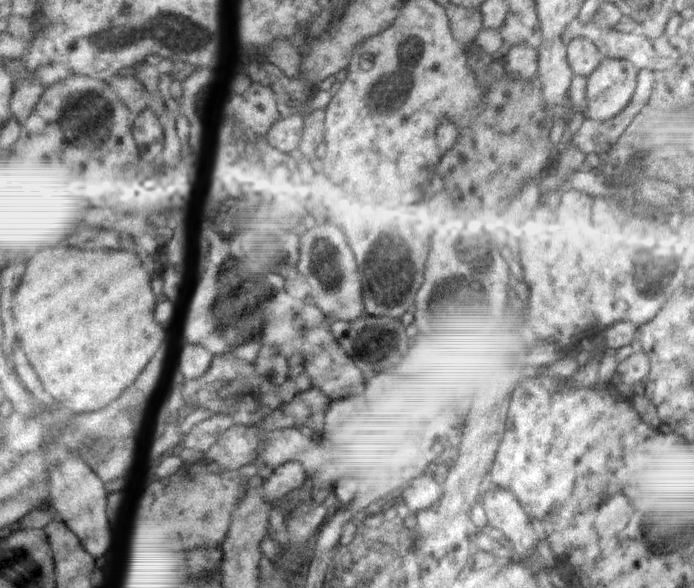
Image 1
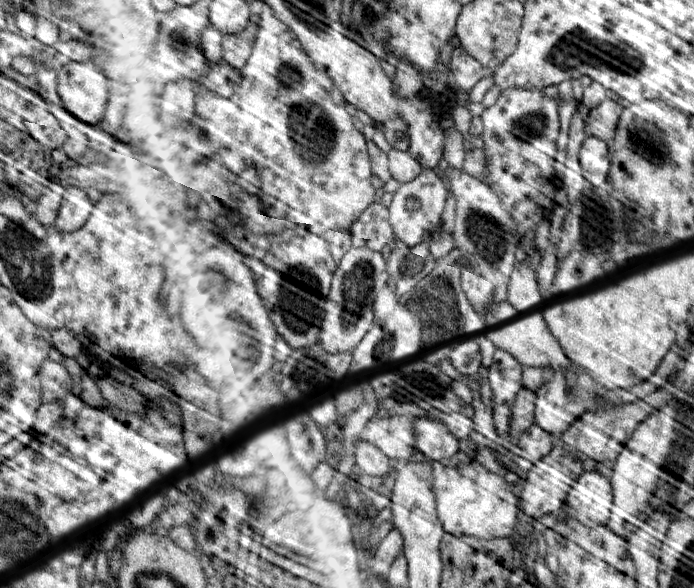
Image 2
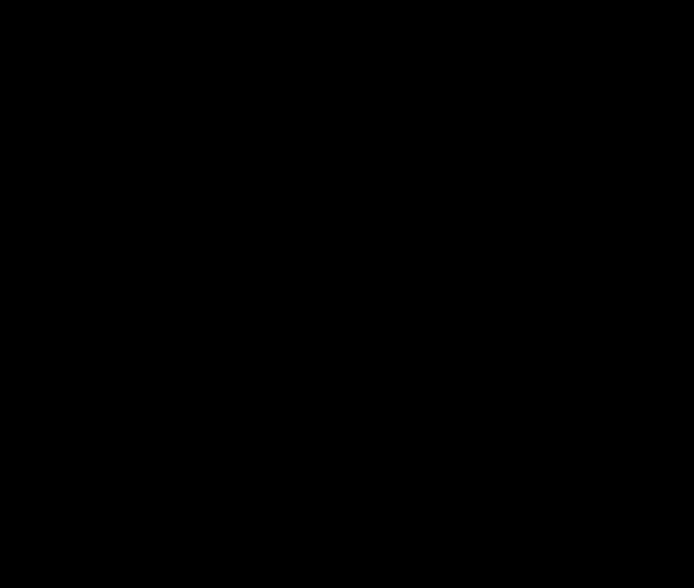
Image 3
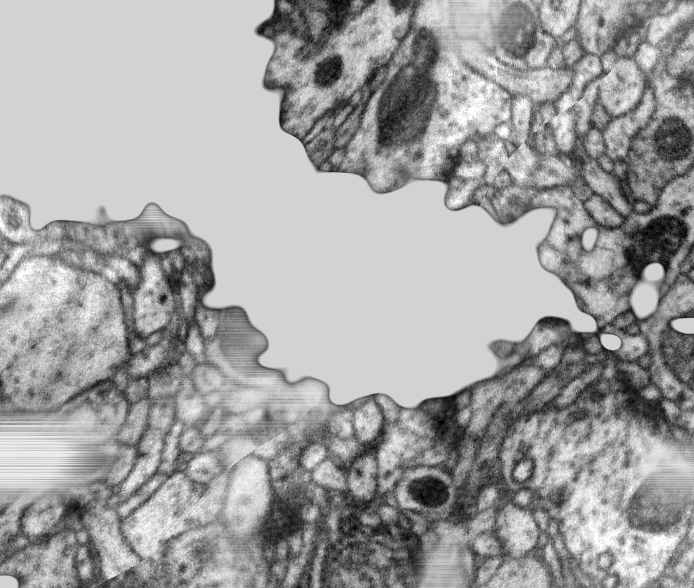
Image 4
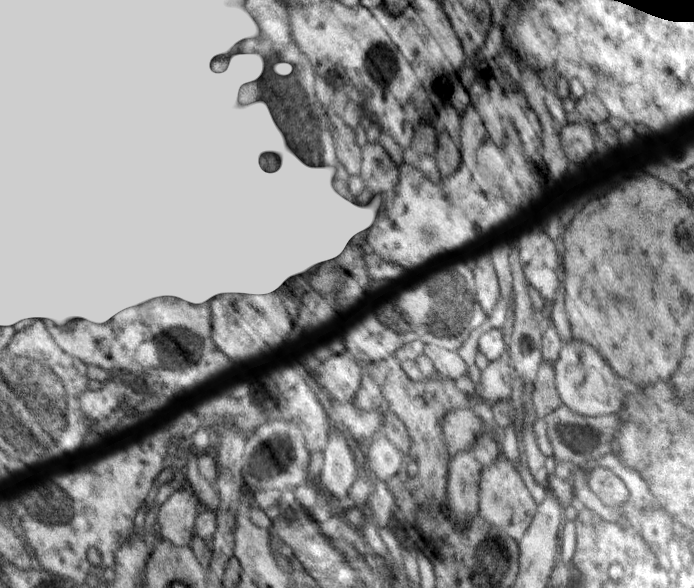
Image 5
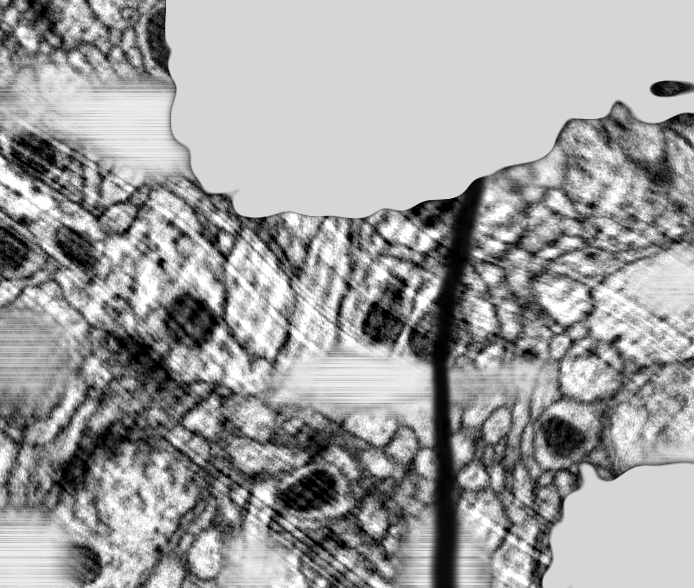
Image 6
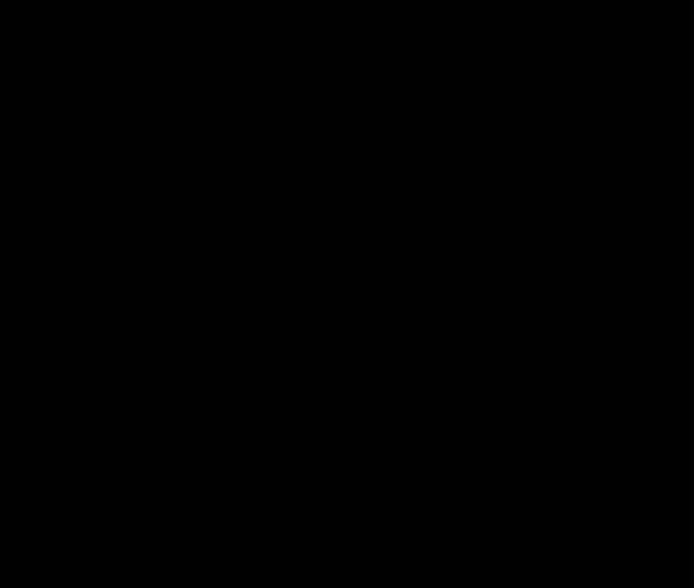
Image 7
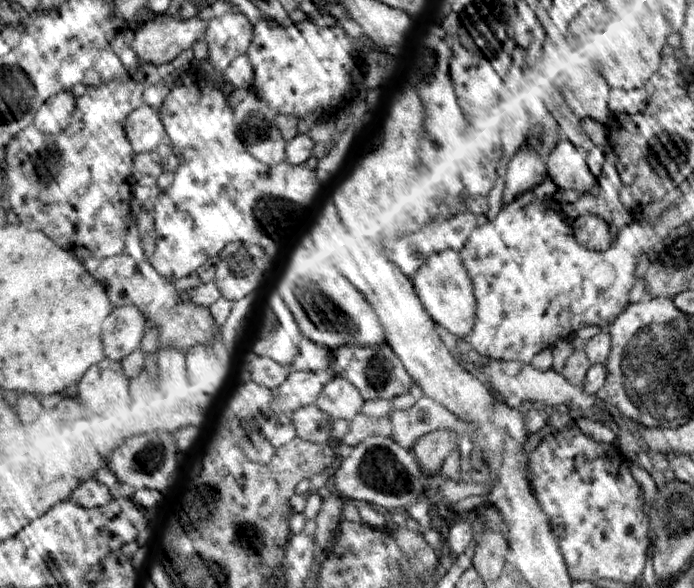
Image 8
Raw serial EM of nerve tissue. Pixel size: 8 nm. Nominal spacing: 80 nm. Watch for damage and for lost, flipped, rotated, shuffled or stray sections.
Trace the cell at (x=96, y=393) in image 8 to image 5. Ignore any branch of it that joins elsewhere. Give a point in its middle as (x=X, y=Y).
(x=582, y=382)

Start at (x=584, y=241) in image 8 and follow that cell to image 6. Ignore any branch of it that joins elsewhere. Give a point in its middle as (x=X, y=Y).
(x=117, y=217)

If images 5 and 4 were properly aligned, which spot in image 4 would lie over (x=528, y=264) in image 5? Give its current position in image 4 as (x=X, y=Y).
(x=160, y=313)

